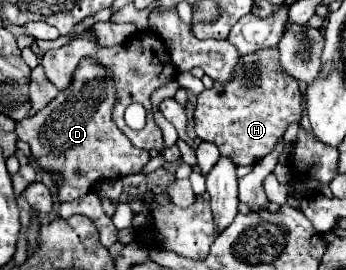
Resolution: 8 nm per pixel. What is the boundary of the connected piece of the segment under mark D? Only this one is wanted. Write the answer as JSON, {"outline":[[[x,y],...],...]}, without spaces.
{"outline":[[[83,59],[75,71],[73,83],[57,95],[35,117],[17,121],[17,137],[29,143],[35,157],[35,165],[47,171],[61,171],[63,183],[59,183],[59,199],[75,201],[89,193],[97,183],[119,179],[139,173],[151,159],[149,151],[137,149],[111,121],[111,109],[115,103],[115,83],[109,71]]]}

